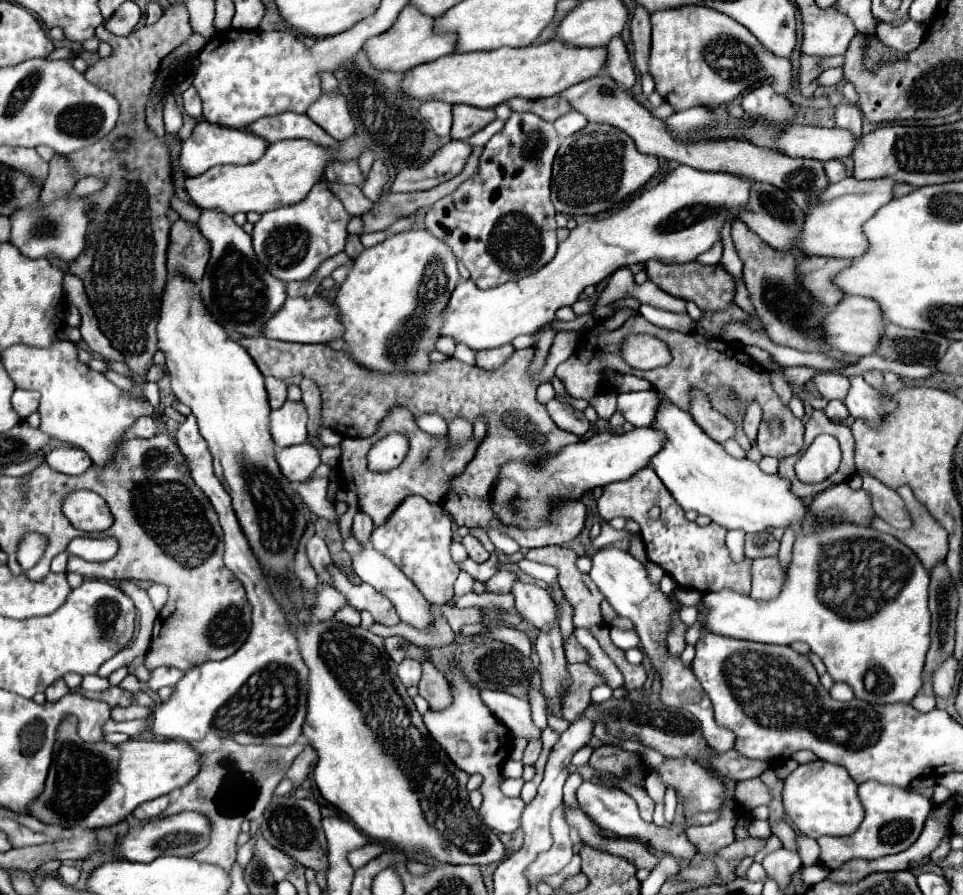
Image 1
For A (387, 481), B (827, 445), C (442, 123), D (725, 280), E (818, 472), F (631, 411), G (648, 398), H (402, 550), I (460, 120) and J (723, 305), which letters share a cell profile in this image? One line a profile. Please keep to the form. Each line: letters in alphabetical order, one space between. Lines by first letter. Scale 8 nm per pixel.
A
B E
C
D J
F G
H
I

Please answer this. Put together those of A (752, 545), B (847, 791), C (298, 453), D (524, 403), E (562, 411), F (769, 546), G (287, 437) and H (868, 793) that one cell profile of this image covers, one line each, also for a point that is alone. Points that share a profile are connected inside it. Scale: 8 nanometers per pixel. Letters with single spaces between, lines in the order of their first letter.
A F
B
C
D
E
G
H

